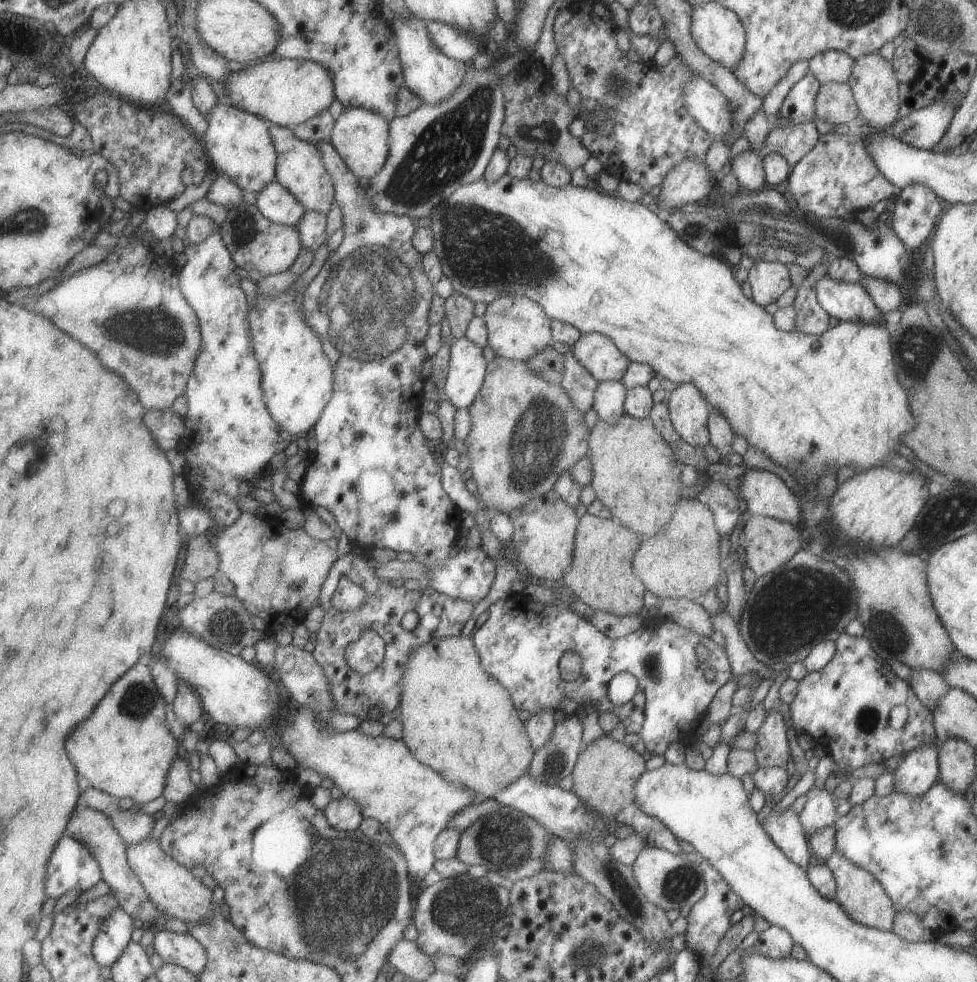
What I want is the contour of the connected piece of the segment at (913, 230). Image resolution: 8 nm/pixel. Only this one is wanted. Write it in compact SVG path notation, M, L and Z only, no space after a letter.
M909 184L905 188L900 189L893 206L887 218L895 236L914 253L920 253L932 236L935 228L935 220L941 214L941 199L929 190L927 186L922 184Z

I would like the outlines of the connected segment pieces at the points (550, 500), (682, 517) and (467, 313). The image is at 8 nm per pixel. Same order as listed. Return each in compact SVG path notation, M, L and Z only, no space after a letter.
M551 490L541 498L515 508L510 517L515 525L515 534L511 541L518 553L518 566L536 579L543 578L550 581L563 579L565 572L573 568L576 536L582 519L577 516L575 507Z
M682 498L677 502L677 508L673 510L667 526L661 528L655 536L649 536L645 538L645 542L641 542L641 550L633 554L632 568L657 599L684 598L701 603L705 594L716 588L719 576L724 572L724 562L719 558L719 540L711 510L698 500Z
M453 292L446 299L446 318L454 340L466 336L471 321L476 317L476 302L464 294Z

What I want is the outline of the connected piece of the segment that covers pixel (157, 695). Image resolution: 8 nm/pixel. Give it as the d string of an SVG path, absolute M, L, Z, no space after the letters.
M137 663L109 690L97 714L69 738L69 756L90 785L115 798L131 798L140 807L163 795L179 742L169 730L167 703L149 666Z

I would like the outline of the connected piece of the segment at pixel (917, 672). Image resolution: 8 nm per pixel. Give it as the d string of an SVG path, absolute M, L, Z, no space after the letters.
M924 668L911 669L908 685L915 692L915 696L919 698L919 702L930 711L937 706L937 702L941 700L941 696L950 687L945 682L945 678L941 677L940 674L932 670L925 670Z

